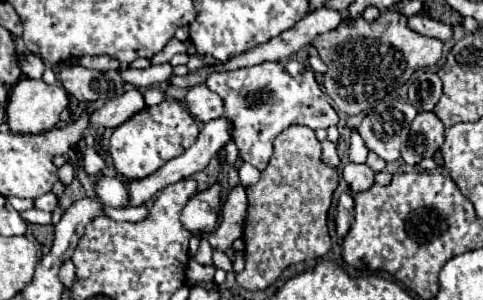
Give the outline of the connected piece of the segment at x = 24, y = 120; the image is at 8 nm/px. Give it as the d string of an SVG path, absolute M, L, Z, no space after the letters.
M21 79L9 91L9 101L5 107L7 125L13 133L43 133L57 125L59 113L67 105L69 105L69 97L61 85L47 85L45 81Z

